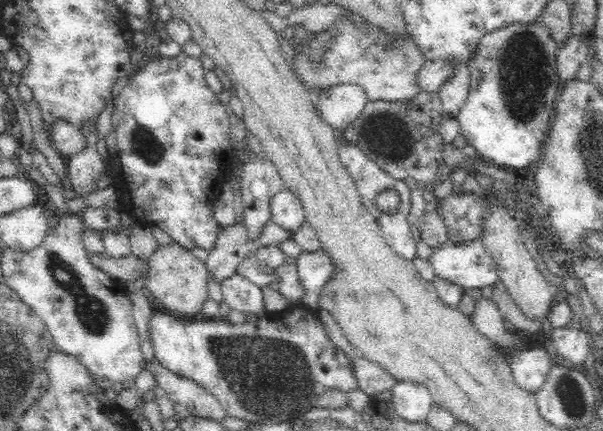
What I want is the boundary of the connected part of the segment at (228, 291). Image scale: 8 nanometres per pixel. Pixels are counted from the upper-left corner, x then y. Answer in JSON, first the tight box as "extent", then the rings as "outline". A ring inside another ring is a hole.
{"extent":[220,273,266,318],"outline":[[[235,273],[220,283],[222,298],[230,310],[243,312],[248,318],[266,314],[262,288]]]}

